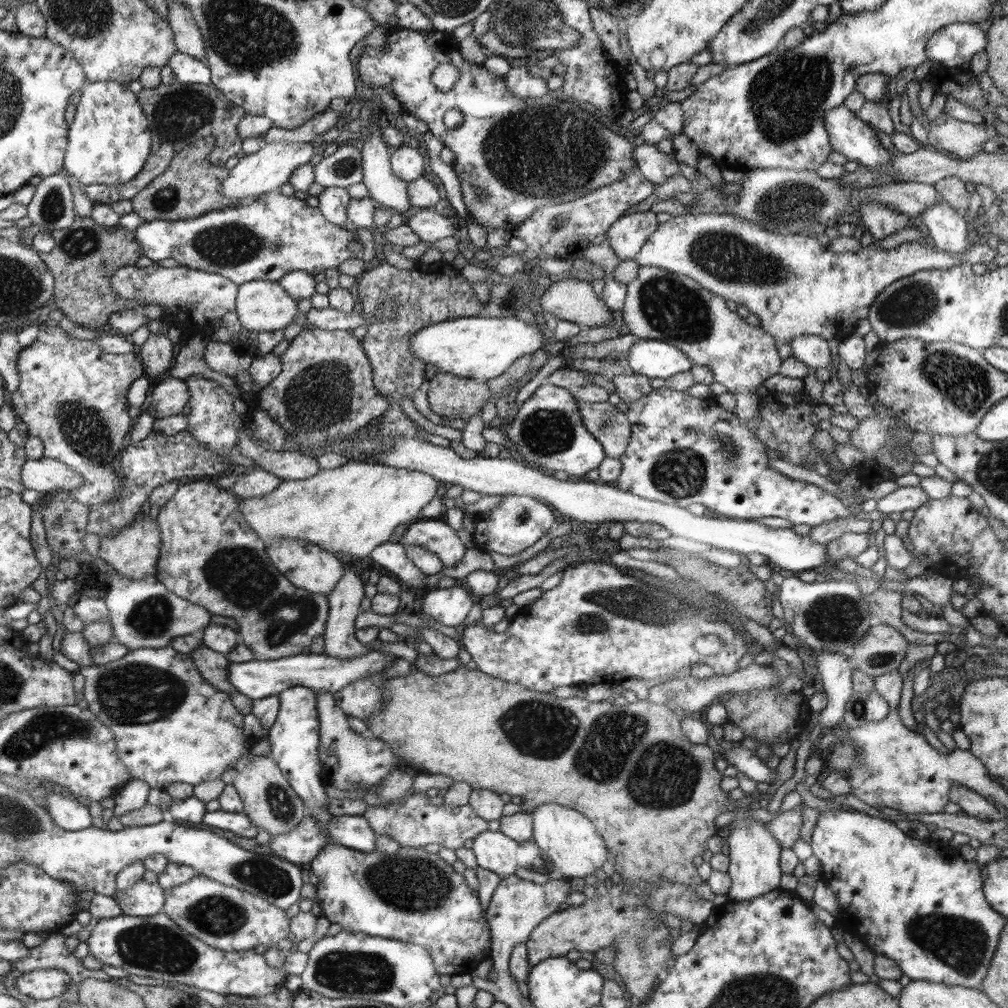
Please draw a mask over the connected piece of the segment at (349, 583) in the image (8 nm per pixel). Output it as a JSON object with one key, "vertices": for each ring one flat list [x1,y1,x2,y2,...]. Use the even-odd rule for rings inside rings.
{"vertices":[[351,564,344,571,344,576,340,578,340,582,336,585,335,591,333,591,329,597,330,602,330,615,327,617,326,631,324,634,324,640,326,646,324,646,324,655,328,655,336,659,352,659,365,656,370,653,371,650,368,646,360,643,356,639,355,631,358,630,358,626,355,625,356,618,361,614,361,602,365,596,364,582,360,580,355,567]]}

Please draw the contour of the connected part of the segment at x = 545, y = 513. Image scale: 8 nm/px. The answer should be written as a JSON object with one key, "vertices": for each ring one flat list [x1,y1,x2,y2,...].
{"vertices":[[504,495,502,503,485,513,476,514,474,530,471,532,475,547,488,553,491,550,514,556,536,544,552,526,556,516,551,505,536,500,532,496]]}

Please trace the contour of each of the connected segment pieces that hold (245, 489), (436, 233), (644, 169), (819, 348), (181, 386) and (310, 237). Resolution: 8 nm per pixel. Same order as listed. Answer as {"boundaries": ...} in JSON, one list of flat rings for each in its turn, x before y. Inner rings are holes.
{"boundaries":[[[256,468,240,476,230,491,242,499,244,497,259,497,275,491,282,482,283,480,275,474]],[[433,208,422,209,410,215,406,223,420,241,435,243,455,235,456,229,450,219,436,213]],[[642,142,635,146,635,160,640,174,650,183,665,184,670,177,680,174,680,162,674,154,668,155,660,151,656,144]],[[800,335,790,342,792,354,812,370,826,368,831,370,828,341,821,336]],[[166,376,160,379,157,387,154,386,150,398,152,398,151,405,157,411,156,418,159,419,182,413,189,404,191,393,184,380]],[[278,191,260,195,257,199,242,200,237,207,215,210,207,215,199,216,192,220,153,220,143,221,134,230,136,240,140,244,142,254,155,262,174,258,179,265,188,268,200,269,202,272,221,274,231,281,241,285,251,280,269,280,277,282,288,272,303,270,308,274,316,275,328,268,336,268,348,258,355,258,360,262,379,262,376,244,372,232,364,228,356,228,356,232,350,232,345,228,338,228,328,221,318,207,306,204,297,197,278,194],[352,240,364,242,364,250,354,254,348,252,348,244]]]}

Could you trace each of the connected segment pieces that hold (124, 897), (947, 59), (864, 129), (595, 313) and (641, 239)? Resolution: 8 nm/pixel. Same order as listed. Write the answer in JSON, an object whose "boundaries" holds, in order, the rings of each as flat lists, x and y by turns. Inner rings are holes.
{"boundaries":[[[139,880,136,884,116,892,116,900,126,916,154,916,162,912,166,903,166,891,158,883]],[[952,23,943,26,926,41,925,53,929,60,943,66,967,66,976,51,985,50,985,25]],[[846,106,830,110,824,116,824,127,833,151,844,154,848,160,857,162,859,167,882,168,892,160,877,132]],[[574,277,561,278,553,282,540,298,540,304,540,309,552,313,557,319,575,322,583,330,588,330,592,327,610,326,612,323,610,319,612,318,612,310,594,293,591,284,588,281]],[[651,210,621,216,607,231,610,249,620,260,635,260,658,225,656,213]]]}

